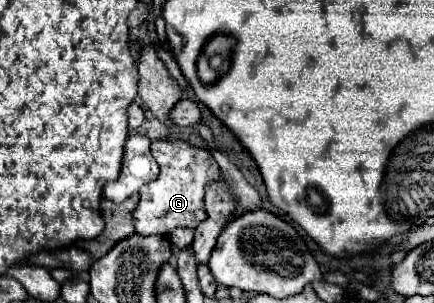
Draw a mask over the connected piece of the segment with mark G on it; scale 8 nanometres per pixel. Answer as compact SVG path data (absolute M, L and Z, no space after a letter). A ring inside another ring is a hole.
M157 140L151 144L153 158L159 162L161 174L155 182L143 186L139 206L133 214L135 218L135 232L149 236L149 234L163 234L167 236L177 226L197 228L197 224L207 218L203 206L203 190L211 178L219 178L219 168L213 156L207 150L189 146L187 142L167 142Z

